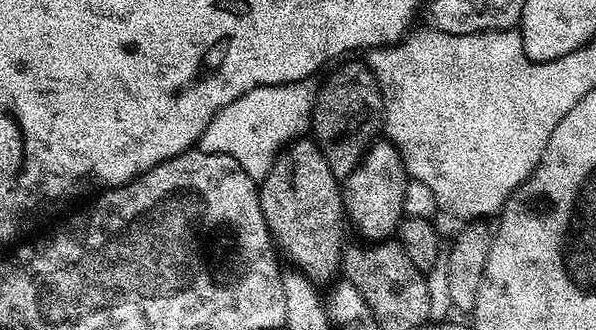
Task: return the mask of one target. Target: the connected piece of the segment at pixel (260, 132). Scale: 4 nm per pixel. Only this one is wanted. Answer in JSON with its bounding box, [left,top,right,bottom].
[197,81,316,181]

